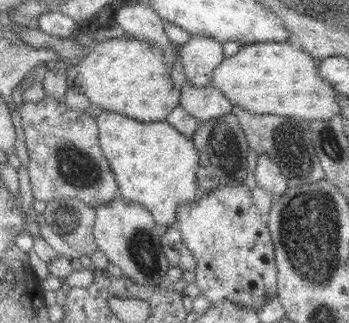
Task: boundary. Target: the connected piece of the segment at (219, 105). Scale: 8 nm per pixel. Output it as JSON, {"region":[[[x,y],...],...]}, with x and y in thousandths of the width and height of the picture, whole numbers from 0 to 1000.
{"region":[[[544,254],[521,276],[521,331],[579,384],[673,350],[673,325],[622,266],[570,269]]]}

